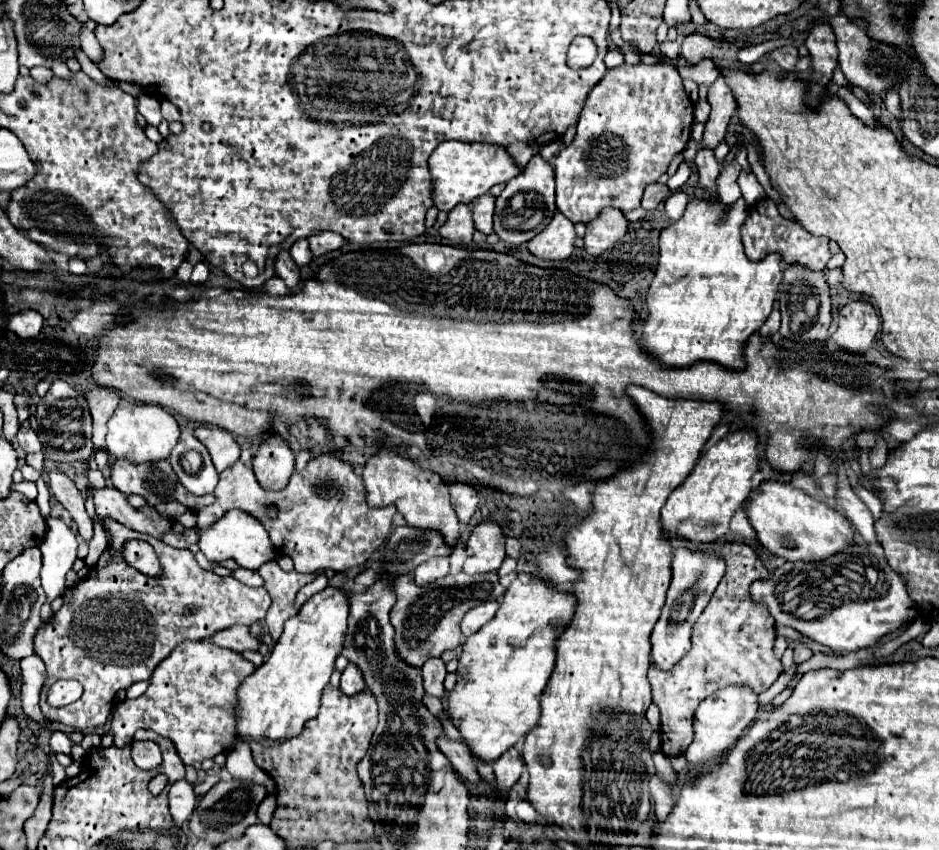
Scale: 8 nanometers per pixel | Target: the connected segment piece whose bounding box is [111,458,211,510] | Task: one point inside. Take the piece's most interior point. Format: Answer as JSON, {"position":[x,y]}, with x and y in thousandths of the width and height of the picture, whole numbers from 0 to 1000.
{"position":[166,567]}

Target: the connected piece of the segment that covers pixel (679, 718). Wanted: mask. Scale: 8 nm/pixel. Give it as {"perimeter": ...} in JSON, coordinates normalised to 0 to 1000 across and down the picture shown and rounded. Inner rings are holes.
{"perimeter":[[[772,638],[766,642],[764,649],[766,649],[766,654],[772,656],[774,673],[772,673],[770,682],[766,685],[761,699],[757,701],[753,715],[749,718],[744,729],[738,734],[736,765],[715,786],[715,791],[706,791],[698,781],[693,781],[693,786],[691,786],[691,802],[695,809],[695,828],[700,828],[700,833],[704,835],[704,885],[708,889],[727,887],[734,880],[734,875],[738,873],[740,833],[744,831],[747,824],[757,819],[761,812],[772,809],[774,805],[789,802],[789,805],[804,809],[804,814],[815,814],[827,800],[830,791],[834,791],[834,781],[823,767],[825,751],[827,751],[825,729],[819,722],[817,713],[804,711],[798,699],[798,692],[804,682],[813,682],[815,678],[819,678],[817,668],[813,666],[813,661],[804,652],[804,647],[800,642],[796,642],[793,638]]]}

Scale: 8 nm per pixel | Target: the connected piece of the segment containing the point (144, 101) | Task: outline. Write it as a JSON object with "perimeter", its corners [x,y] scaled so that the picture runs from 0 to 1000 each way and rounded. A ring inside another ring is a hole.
{"perimeter":[[[148,111],[146,113],[146,132],[152,134],[159,148],[167,148],[171,144],[171,129],[169,129],[169,118],[159,113],[159,111]]]}

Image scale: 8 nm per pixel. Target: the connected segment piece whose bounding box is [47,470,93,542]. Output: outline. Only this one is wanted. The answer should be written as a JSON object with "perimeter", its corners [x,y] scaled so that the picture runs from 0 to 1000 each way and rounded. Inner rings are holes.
{"perimeter":[[[50,555],[50,565],[52,565],[52,574],[54,581],[71,598],[71,602],[78,607],[82,624],[86,628],[86,633],[91,638],[97,635],[99,631],[99,612],[93,607],[91,602],[91,588],[84,581],[84,576],[80,574],[80,569],[76,567],[76,562],[67,555]]]}

